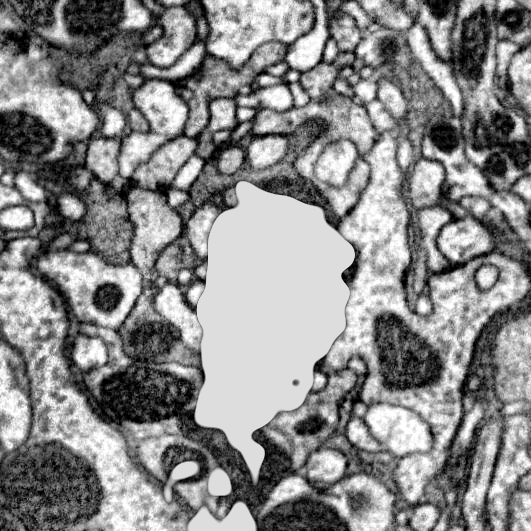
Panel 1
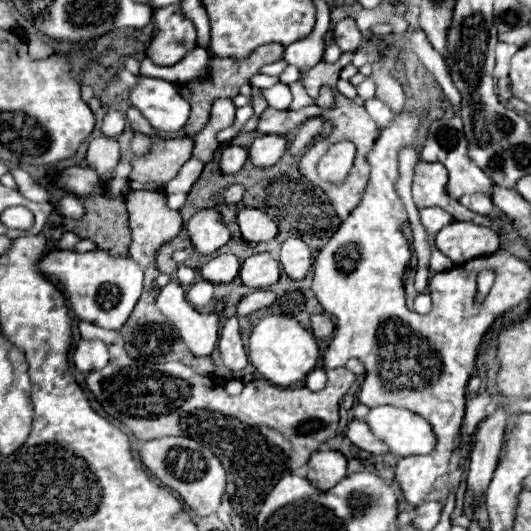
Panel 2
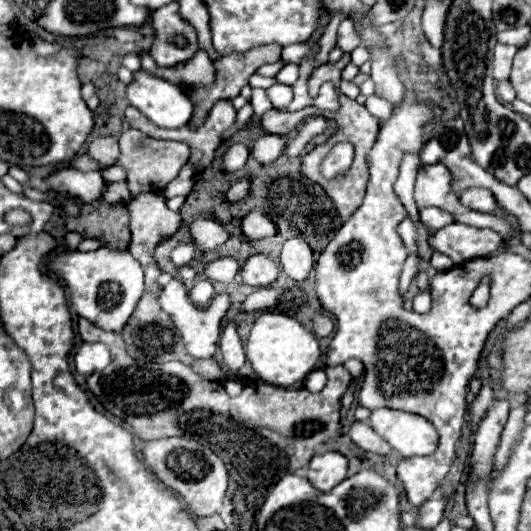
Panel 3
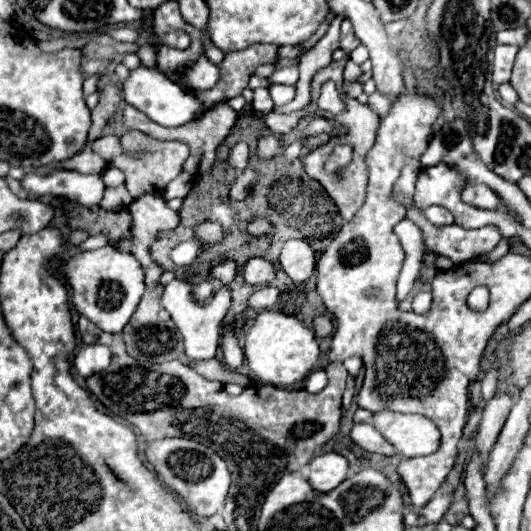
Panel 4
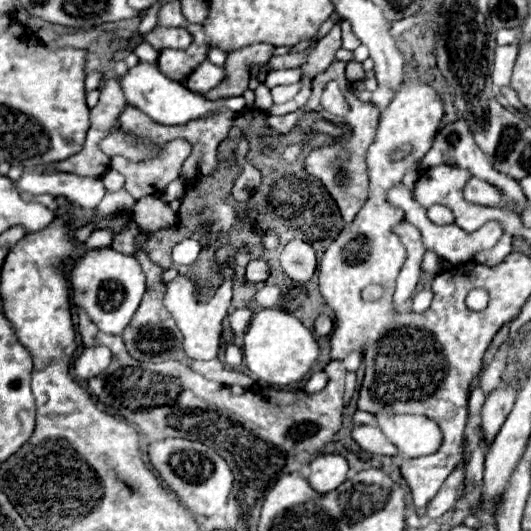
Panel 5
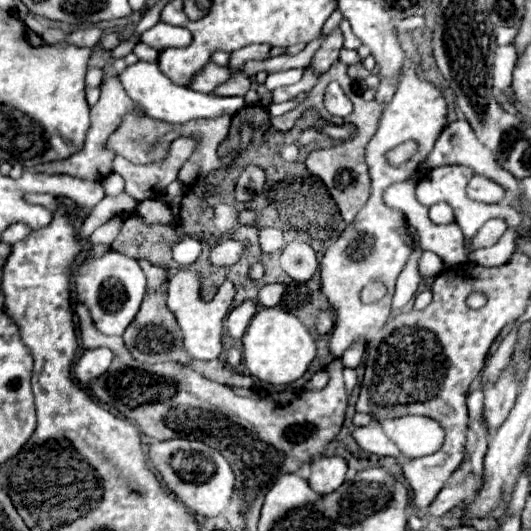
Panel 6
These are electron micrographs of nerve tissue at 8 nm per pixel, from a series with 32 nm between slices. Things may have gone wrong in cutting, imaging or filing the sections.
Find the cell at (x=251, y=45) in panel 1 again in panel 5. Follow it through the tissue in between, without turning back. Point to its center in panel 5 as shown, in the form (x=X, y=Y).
(x=286, y=6)

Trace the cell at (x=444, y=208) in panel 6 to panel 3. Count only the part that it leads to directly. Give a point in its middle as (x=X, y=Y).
(x=436, y=218)

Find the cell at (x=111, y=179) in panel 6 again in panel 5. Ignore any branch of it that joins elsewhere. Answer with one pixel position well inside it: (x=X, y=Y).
(x=114, y=181)

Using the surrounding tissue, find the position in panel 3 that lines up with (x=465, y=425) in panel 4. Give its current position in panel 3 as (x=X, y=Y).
(x=465, y=425)

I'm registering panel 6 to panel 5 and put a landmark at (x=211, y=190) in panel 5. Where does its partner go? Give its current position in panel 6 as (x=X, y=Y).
(x=211, y=190)

